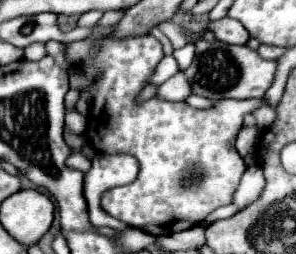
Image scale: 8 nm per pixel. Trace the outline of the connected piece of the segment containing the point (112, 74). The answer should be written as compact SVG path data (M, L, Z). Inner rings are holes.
M142 36L142 38L126 38L126 40L110 40L106 38L98 54L94 56L94 62L86 62L90 54L92 42L90 40L78 40L70 42L66 46L66 54L70 60L70 88L76 90L90 90L92 92L92 108L88 114L88 128L86 136L88 142L98 152L128 152L138 158L140 172L138 178L128 186L116 186L102 194L102 210L110 216L140 228L144 232L150 232L154 236L180 232L190 226L200 224L212 210L218 206L226 206L232 202L232 194L246 172L246 164L242 156L238 154L234 140L240 132L242 118L260 106L266 106L266 98L250 98L250 100L218 100L208 110L196 110L190 108L184 102L166 102L160 98L150 98L142 104L136 104L138 92L144 88L146 80L154 72L156 64L164 58L162 46L154 36Z

